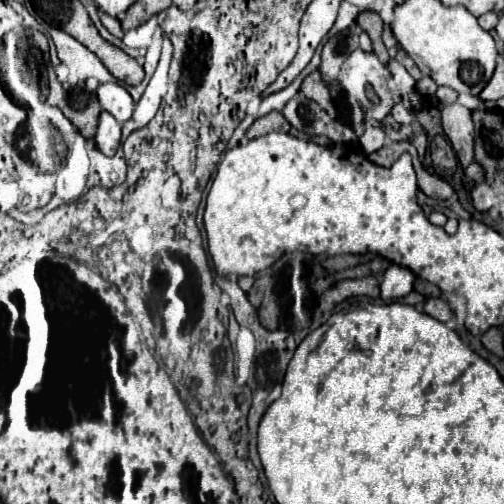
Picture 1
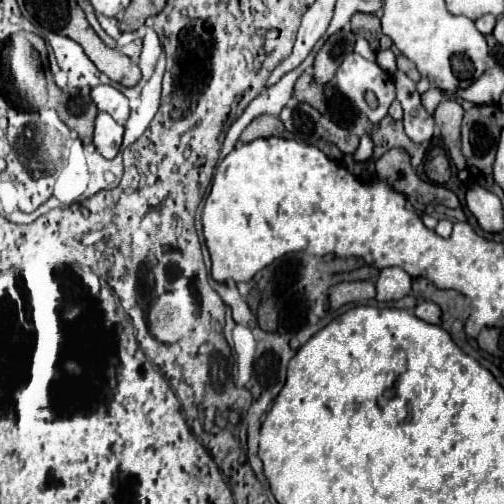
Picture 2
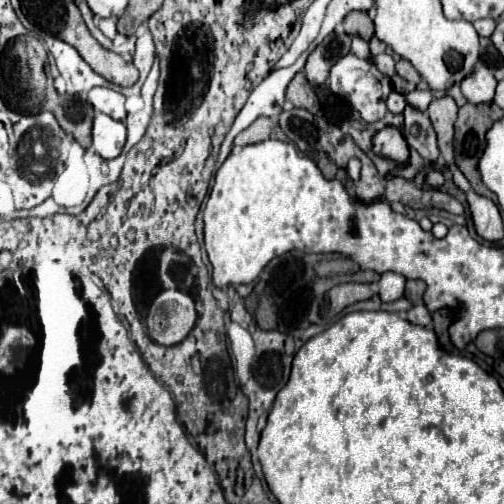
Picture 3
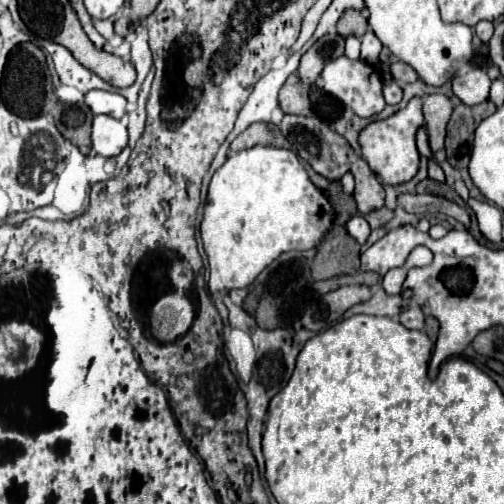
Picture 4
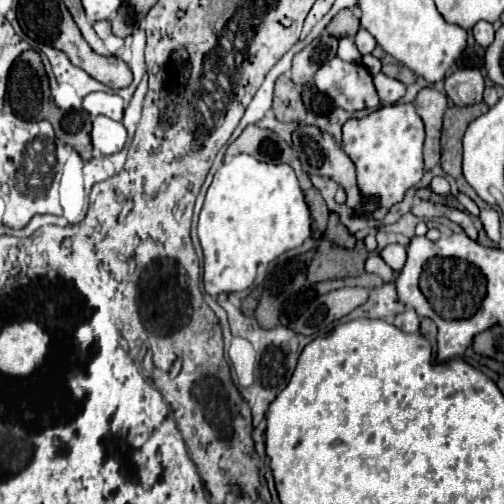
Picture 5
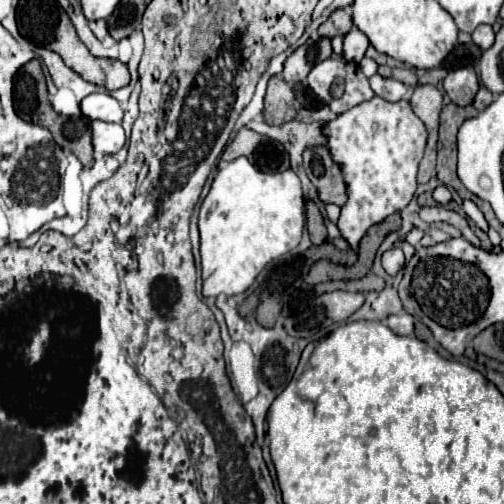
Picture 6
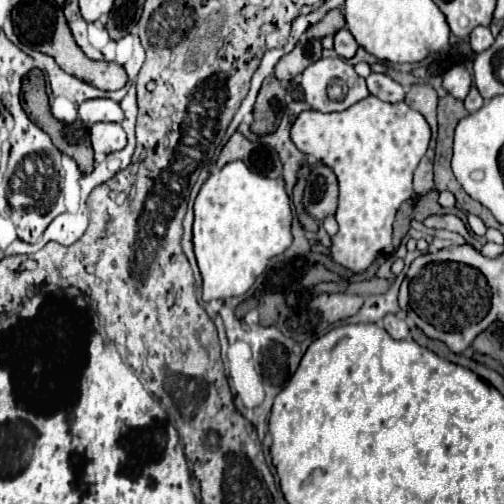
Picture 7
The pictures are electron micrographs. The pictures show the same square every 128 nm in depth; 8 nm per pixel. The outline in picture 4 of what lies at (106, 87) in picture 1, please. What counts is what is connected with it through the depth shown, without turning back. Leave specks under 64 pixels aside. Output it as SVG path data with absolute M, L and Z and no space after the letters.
M92 90L86 94L86 104L94 114L108 114L112 118L122 118L126 112L126 98L118 92Z

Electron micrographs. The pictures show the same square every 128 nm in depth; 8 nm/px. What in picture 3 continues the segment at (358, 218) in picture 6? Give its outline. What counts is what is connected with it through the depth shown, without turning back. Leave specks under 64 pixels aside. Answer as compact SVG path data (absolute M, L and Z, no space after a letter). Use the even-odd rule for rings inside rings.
M414 90L412 94L406 94L406 100L412 108L416 108L420 112L426 112L428 104L432 102L432 94L428 90ZM386 126L386 128L382 128L380 132L374 134L374 138L372 138L372 150L380 158L396 162L400 168L408 166L408 160L410 160L408 142L404 140L402 132L398 128L394 128L394 126Z

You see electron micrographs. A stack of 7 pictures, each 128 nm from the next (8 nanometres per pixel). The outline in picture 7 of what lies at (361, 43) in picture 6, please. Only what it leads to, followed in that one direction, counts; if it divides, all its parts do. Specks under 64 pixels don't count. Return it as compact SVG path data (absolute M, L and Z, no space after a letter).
M342 28L342 30L338 30L338 32L334 34L334 50L336 50L336 54L342 56L342 58L352 58L352 56L356 54L358 44L356 44L354 36L352 36L346 28Z

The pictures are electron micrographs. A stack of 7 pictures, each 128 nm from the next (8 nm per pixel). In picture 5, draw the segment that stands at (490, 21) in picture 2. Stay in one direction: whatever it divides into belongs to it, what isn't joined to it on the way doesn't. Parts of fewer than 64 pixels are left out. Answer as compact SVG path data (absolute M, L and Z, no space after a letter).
M478 22L478 24L474 26L472 34L474 34L474 40L476 40L480 46L484 46L484 48L490 46L492 40L494 40L494 28L492 28L490 22Z

